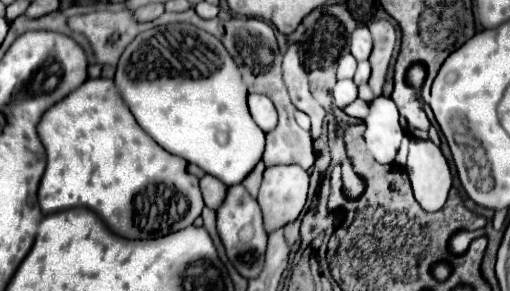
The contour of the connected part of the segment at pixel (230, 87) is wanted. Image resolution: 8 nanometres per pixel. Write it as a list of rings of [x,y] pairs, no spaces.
[[[170,24],[138,34],[122,52],[114,84],[128,104],[132,116],[164,150],[200,166],[206,174],[216,176],[226,186],[240,184],[260,162],[264,152],[264,132],[254,124],[246,106],[246,86],[236,62],[212,34],[192,24]]]

